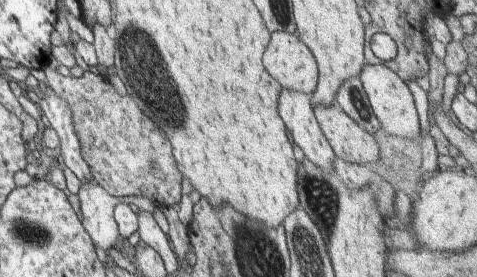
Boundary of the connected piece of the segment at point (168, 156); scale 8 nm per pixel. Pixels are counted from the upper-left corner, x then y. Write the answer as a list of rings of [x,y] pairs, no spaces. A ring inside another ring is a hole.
[[[48,65],[44,72],[53,92],[62,98],[71,109],[75,134],[81,145],[83,160],[89,165],[92,178],[99,183],[112,197],[145,196],[159,207],[172,207],[181,200],[182,172],[178,169],[172,144],[167,135],[156,122],[137,106],[131,95],[121,96],[109,83],[109,79],[90,70],[83,71],[79,78],[64,77],[55,68]]]

